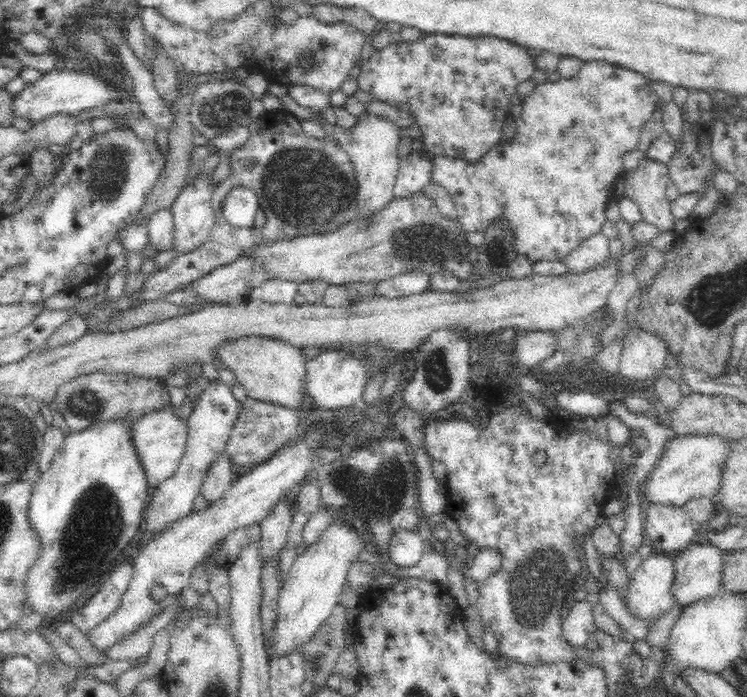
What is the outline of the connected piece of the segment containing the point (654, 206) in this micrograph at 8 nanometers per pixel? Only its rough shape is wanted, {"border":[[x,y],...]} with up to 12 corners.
{"border":[[645,157],[624,175],[622,196],[644,224],[671,229],[670,184],[663,162]]}

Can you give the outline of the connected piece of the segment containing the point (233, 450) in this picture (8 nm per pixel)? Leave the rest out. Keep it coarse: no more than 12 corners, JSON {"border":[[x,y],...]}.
{"border":[[246,397],[225,452],[239,466],[295,439],[296,410]]}

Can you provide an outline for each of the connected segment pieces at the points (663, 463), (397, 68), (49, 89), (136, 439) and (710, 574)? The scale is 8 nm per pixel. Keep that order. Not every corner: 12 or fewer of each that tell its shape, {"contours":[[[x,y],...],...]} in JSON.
{"contours":[[[673,436],[638,486],[642,506],[683,507],[718,486],[729,442]],[[426,33],[361,62],[358,88],[438,156],[500,142],[532,51]],[[80,71],[43,73],[10,102],[10,122],[55,114],[126,98]],[[175,408],[128,428],[134,457],[154,487],[185,453],[187,424]],[[694,541],[673,556],[672,603],[718,595],[722,551]]]}

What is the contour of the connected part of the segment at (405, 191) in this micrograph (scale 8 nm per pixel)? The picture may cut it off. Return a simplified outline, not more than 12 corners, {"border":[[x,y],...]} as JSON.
{"border":[[399,159],[395,198],[420,192],[430,182],[430,161]]}

